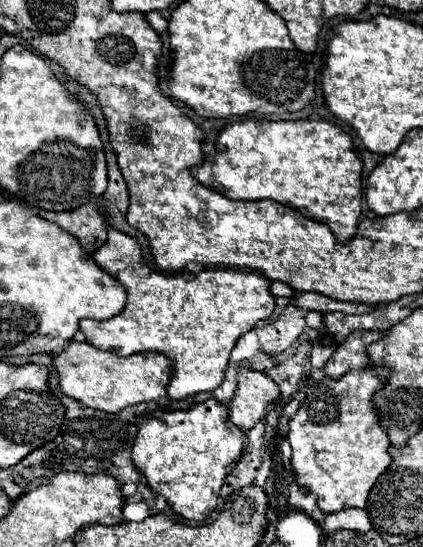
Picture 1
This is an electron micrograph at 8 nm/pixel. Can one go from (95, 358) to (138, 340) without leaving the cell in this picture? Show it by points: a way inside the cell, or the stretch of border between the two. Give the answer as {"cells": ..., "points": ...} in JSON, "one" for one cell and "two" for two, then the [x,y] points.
{"cells":"two","points":[[87,342],[97,349],[111,351],[111,353],[120,356],[129,356],[147,351],[162,353],[172,363],[172,373],[170,374],[168,386]]}

